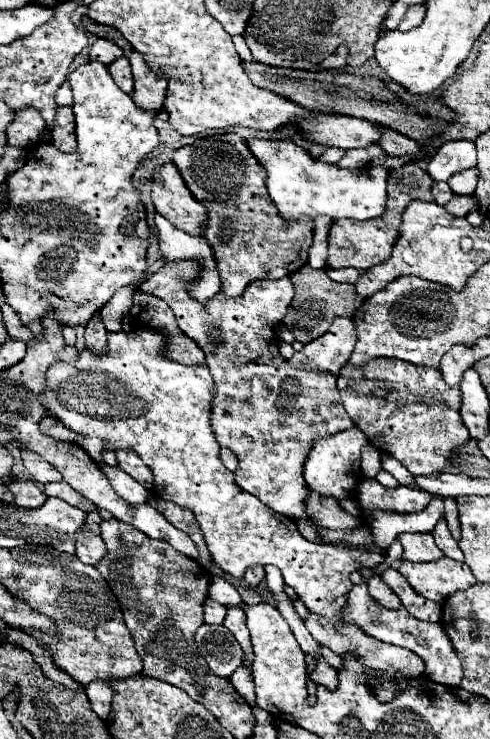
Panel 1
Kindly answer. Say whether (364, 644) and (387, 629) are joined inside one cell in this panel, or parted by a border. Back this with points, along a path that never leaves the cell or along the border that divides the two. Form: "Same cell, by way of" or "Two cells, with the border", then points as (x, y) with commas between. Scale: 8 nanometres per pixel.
Two cells, with the border (346, 624), (362, 628), (364, 633), (384, 643), (412, 650), (416, 655), (420, 656), (420, 659), (424, 660), (424, 676)

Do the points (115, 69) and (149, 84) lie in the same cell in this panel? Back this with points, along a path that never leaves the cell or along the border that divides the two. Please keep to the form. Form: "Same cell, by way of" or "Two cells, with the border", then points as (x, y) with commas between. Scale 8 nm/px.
Two cells, with the border (129, 58), (133, 79), (133, 93), (131, 95)

